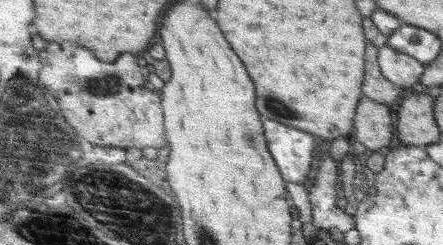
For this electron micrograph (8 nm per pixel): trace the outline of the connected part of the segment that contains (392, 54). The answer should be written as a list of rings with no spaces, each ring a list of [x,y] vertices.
[[[387,44],[379,49],[380,71],[393,84],[407,88],[422,78],[423,68],[427,68],[427,66],[423,66],[421,61],[404,52],[399,52]]]

